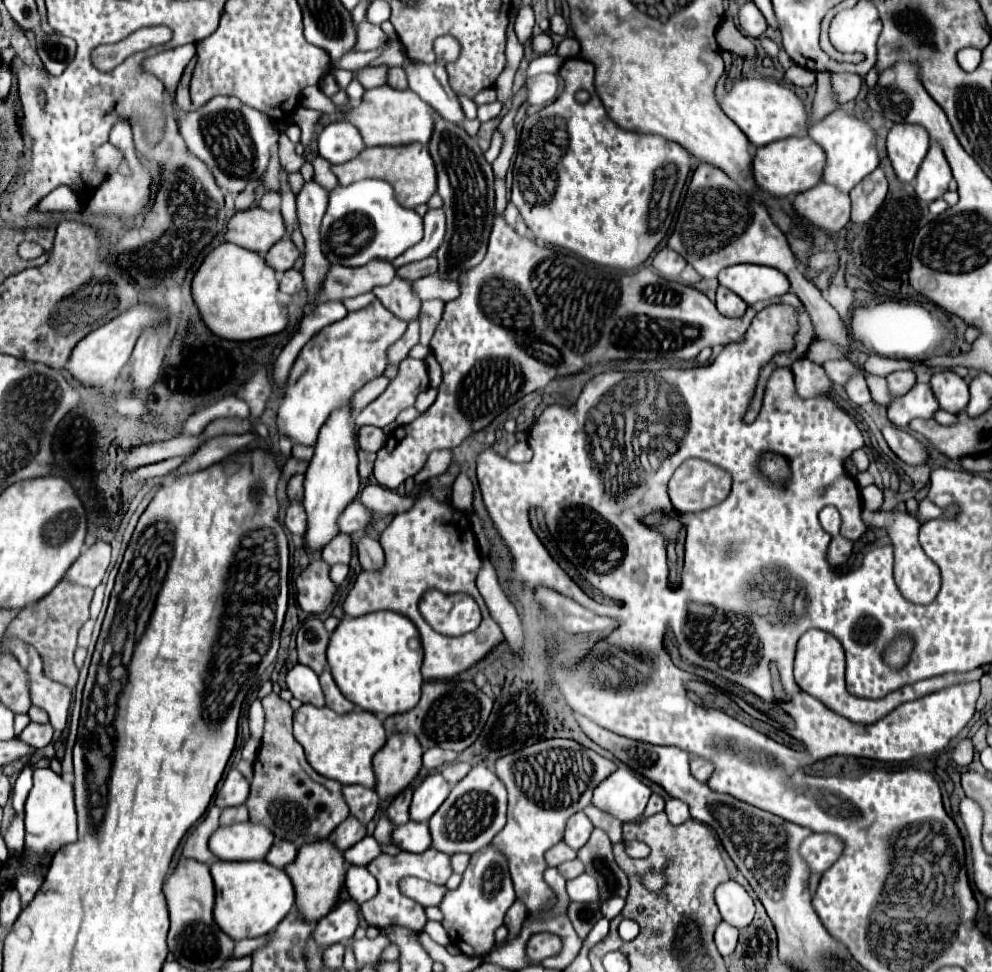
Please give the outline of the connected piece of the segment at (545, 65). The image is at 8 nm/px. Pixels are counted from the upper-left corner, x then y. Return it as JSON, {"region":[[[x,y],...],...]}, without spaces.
{"region":[[[543,54],[543,56],[537,56],[531,64],[529,64],[529,70],[527,70],[527,76],[533,76],[533,74],[541,74],[541,72],[557,72],[563,64],[563,58],[559,58],[557,54]]]}

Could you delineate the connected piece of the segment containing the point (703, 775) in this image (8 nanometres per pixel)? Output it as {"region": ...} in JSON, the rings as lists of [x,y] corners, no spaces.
{"region":[[[697,756],[691,758],[691,774],[693,774],[699,782],[705,782],[711,772],[713,772],[713,766],[711,766],[707,760],[697,758]]]}

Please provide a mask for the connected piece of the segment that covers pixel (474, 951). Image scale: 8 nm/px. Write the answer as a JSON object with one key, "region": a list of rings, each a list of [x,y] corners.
{"region":[[[491,846],[473,854],[459,888],[447,892],[443,902],[439,904],[439,910],[445,916],[443,928],[447,930],[451,944],[457,946],[465,956],[485,956],[495,944],[493,934],[503,924],[505,912],[513,902],[515,890],[505,856],[501,852],[495,852]]]}

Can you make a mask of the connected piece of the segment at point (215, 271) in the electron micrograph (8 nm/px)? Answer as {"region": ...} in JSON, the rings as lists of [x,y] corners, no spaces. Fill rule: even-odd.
{"region":[[[223,242],[213,248],[191,280],[191,296],[205,326],[219,338],[245,342],[281,332],[287,314],[277,302],[277,272],[267,266],[263,256],[237,244]]]}

